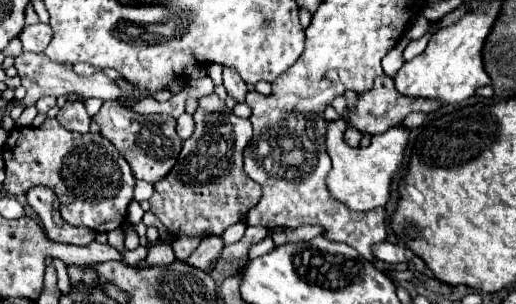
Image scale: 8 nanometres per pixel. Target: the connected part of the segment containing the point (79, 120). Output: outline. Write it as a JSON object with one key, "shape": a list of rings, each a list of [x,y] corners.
{"shape":[[[66,102],[60,110],[58,110],[58,116],[56,120],[70,132],[88,132],[88,126],[90,126],[90,116],[84,108],[82,102]]]}

